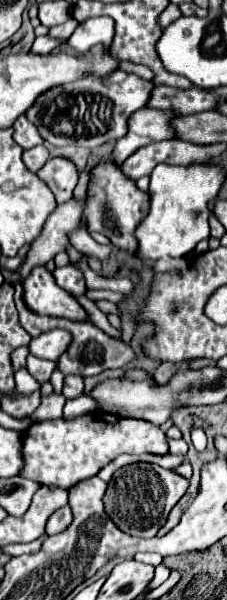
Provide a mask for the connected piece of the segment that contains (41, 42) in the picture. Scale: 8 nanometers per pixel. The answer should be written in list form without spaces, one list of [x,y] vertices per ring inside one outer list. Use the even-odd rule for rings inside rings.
[[[36,37],[30,51],[36,53],[36,55],[48,55],[50,51],[56,49],[56,45],[58,45],[56,39],[50,39],[50,37]]]

